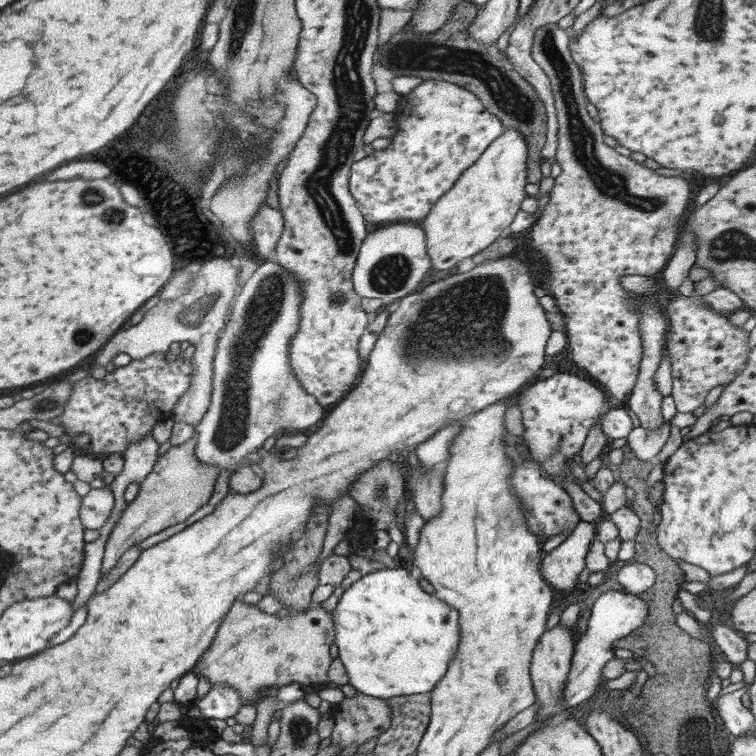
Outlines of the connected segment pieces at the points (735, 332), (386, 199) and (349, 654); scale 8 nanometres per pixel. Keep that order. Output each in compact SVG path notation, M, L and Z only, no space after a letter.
M697 293L696 296L681 297L681 298L676 298L676 300L672 300L672 302L670 302L670 304L668 304L668 307L666 308L666 317L668 317L668 320L670 320L667 330L667 350L665 346L665 356L666 354L670 356L670 362L672 365L671 375L672 375L673 387L672 387L672 394L670 396L674 398L677 412L692 413L694 410L702 406L702 404L705 404L706 396L710 393L710 390L712 390L712 388L718 385L726 386L733 378L736 378L736 375L741 370L745 369L750 354L750 348L749 348L750 345L748 345L748 340L750 340L750 334L745 332L742 327L737 328L732 326L728 314L716 313L716 311L714 311L712 307L708 307L708 305L706 305L706 301L704 301L704 296L698 296Z
M424 80L397 104L397 133L389 147L351 166L349 189L369 227L408 221L420 224L434 203L506 129L465 88L443 80Z
M401 566L376 570L362 575L342 594L332 618L338 656L349 676L349 684L359 694L389 699L426 694L447 671L459 641L459 614L436 595L426 593L410 572Z

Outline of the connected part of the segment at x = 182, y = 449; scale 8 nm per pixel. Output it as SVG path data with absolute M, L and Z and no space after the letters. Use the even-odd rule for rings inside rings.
M195 436L184 444L172 446L157 463L152 472L139 484L140 490L133 501L127 503L121 518L112 529L105 545L102 561L101 578L120 560L120 556L129 548L142 543L146 538L162 532L170 526L185 521L201 506L204 506L214 490L214 483L219 477L219 466L204 464L195 455Z

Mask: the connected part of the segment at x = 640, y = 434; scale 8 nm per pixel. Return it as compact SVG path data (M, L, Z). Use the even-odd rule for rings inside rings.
M665 422L657 430L646 430L642 427L634 427L632 432L626 437L627 445L635 452L635 455L643 461L650 461L654 456L660 454L660 450L664 446L670 427Z

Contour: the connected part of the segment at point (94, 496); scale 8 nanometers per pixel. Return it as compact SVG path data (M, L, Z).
M92 488L81 498L79 517L85 529L101 530L114 508L114 495L110 489Z

